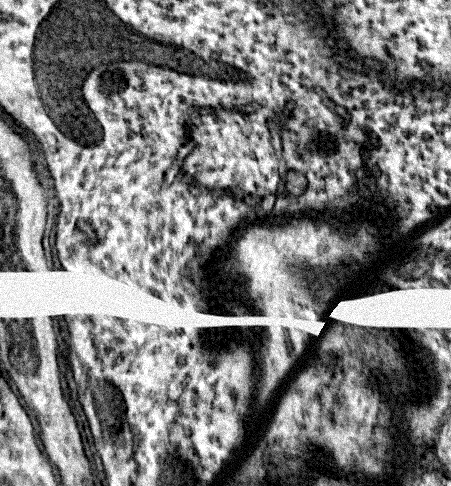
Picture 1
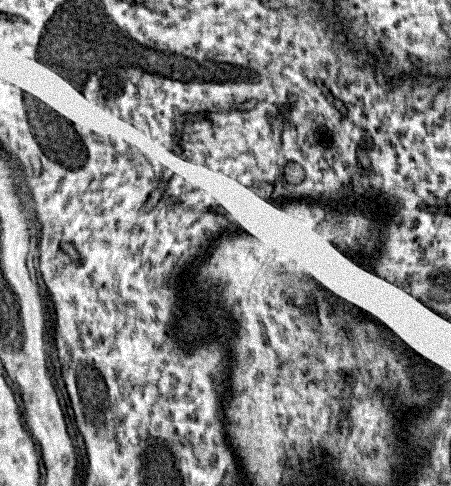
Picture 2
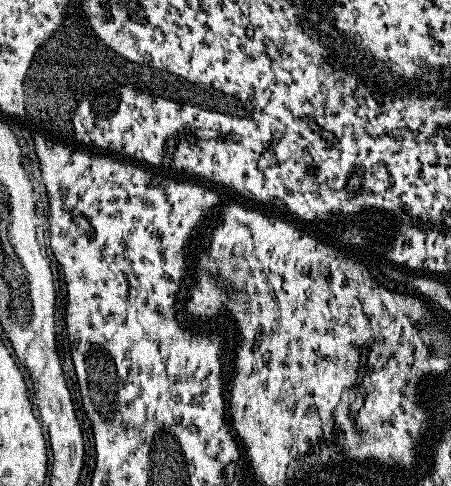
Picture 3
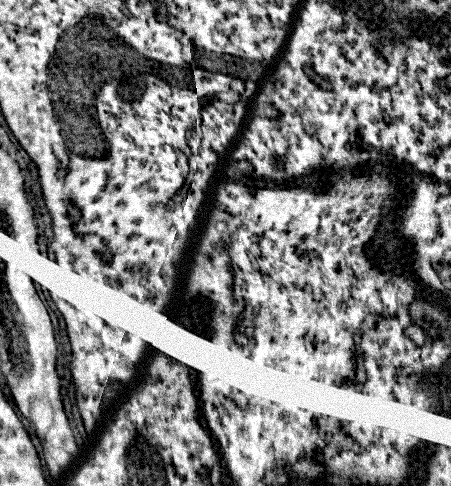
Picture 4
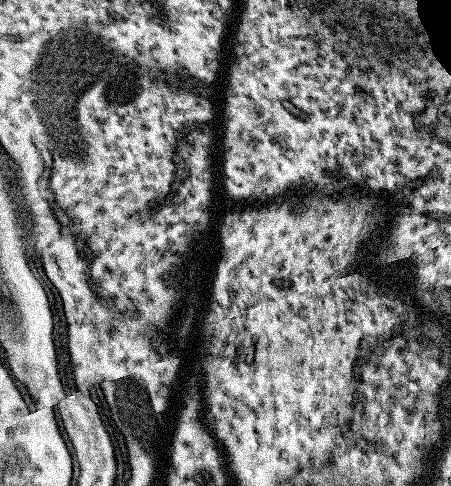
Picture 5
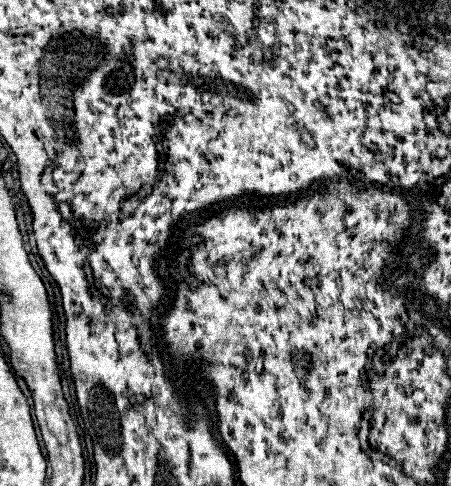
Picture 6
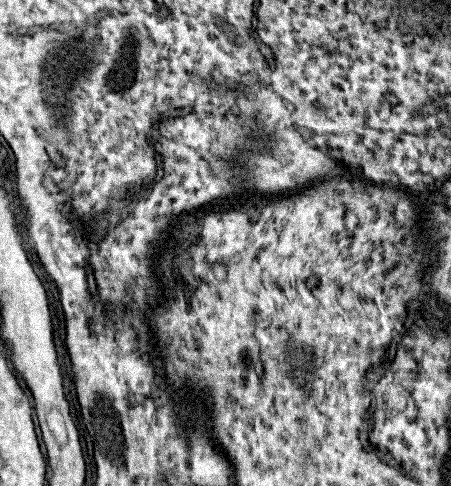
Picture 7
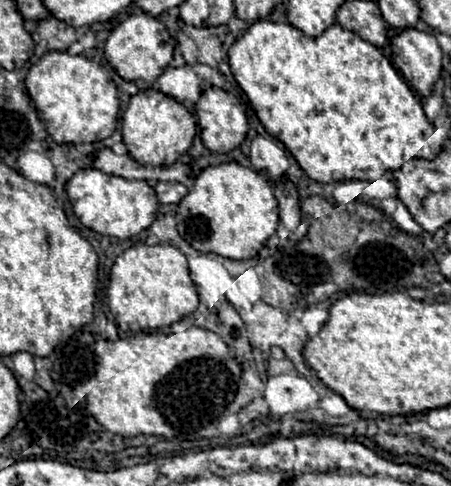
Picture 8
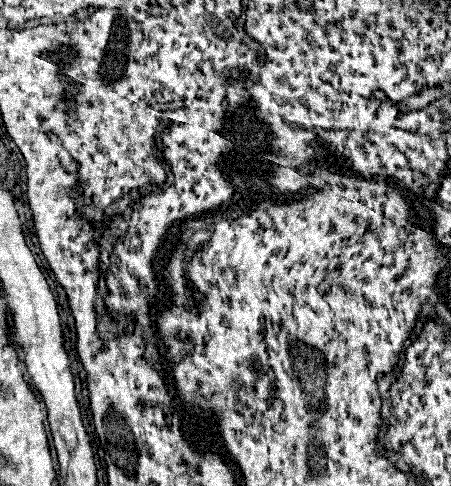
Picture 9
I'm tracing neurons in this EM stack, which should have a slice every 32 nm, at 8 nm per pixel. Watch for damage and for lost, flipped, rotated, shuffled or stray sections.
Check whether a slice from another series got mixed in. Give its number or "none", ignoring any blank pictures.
8

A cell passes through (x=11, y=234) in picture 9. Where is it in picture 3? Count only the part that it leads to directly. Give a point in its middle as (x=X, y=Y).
(x=0, y=199)

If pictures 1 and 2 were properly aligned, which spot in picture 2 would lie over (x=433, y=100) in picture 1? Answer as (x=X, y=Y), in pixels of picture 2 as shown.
(x=423, y=98)

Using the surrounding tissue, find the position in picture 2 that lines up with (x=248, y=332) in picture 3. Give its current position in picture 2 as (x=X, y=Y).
(x=237, y=355)

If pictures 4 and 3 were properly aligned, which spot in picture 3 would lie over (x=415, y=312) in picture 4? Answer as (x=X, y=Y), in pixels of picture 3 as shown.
(x=421, y=325)

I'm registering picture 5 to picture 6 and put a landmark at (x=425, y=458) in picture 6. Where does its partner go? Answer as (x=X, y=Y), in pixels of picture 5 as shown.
(x=421, y=450)

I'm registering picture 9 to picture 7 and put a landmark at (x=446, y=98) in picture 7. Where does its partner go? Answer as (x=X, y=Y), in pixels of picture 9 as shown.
(x=435, y=93)

